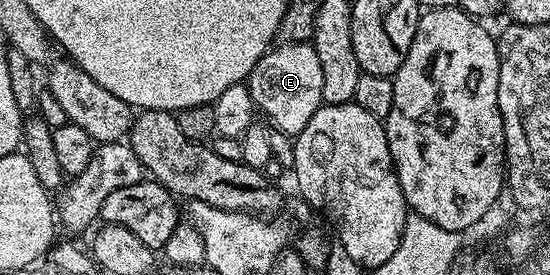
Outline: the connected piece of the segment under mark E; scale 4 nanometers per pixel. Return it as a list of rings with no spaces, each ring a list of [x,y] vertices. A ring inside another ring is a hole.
[[[311,42],[273,46],[258,61],[258,65],[254,65],[246,82],[257,112],[281,135],[300,135],[302,129],[310,125],[310,117],[314,117],[314,113],[318,113],[324,103],[322,65],[318,62],[318,53]]]

